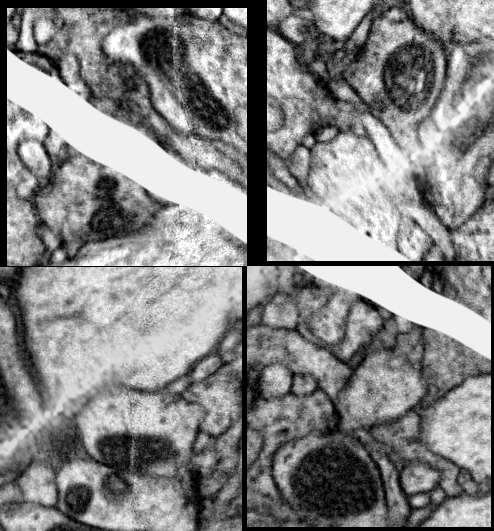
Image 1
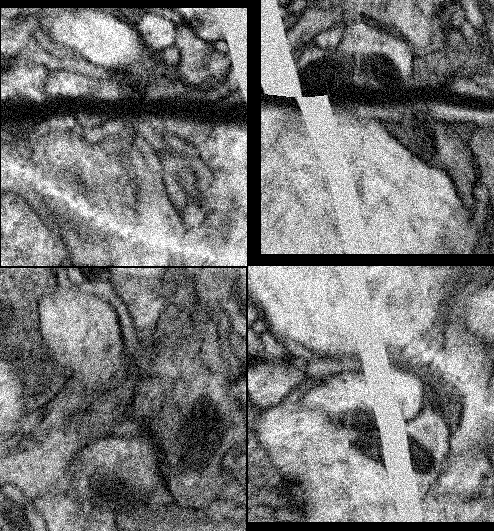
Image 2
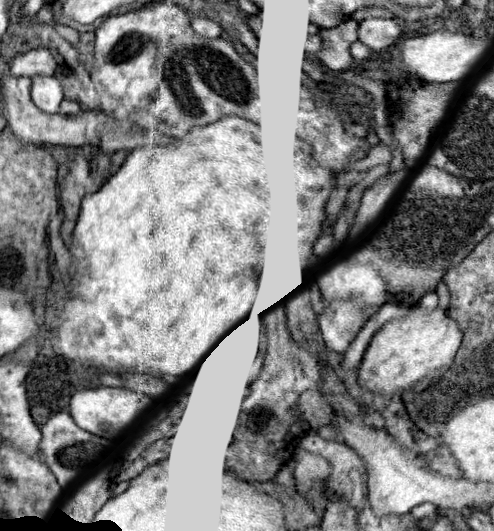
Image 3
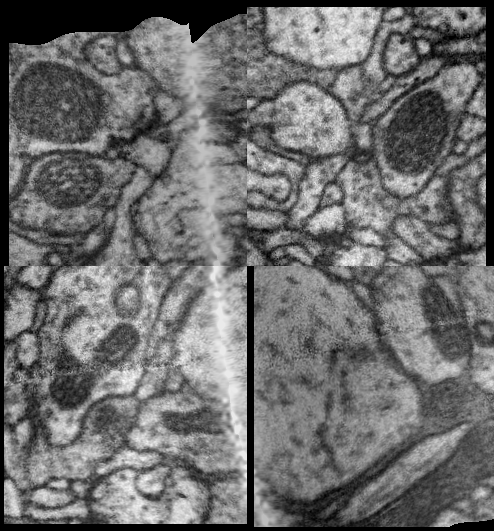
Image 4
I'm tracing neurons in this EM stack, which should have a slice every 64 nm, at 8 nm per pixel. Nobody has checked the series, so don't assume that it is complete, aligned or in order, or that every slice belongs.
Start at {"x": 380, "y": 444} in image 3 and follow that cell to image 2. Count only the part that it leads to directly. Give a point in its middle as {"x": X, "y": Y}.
{"x": 44, "y": 469}

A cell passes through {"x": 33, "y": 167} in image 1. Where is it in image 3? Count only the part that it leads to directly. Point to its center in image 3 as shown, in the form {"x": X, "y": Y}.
{"x": 46, "y": 93}

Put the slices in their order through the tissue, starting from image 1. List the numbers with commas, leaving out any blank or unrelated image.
1, 4, 2, 3

